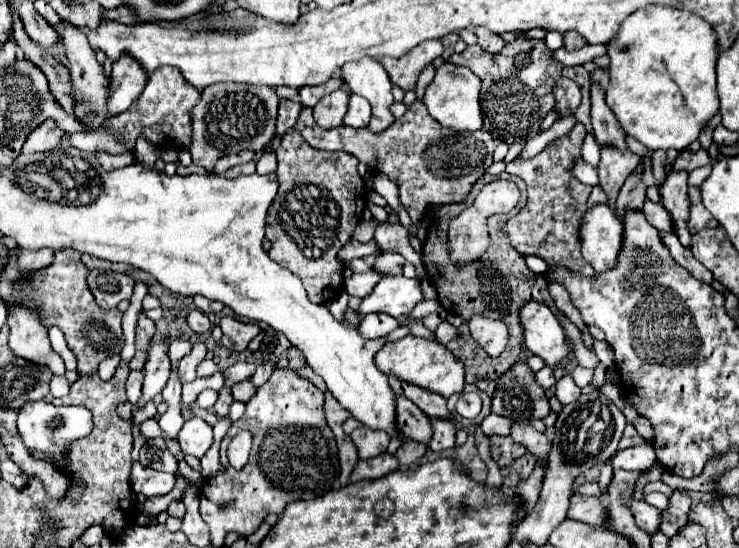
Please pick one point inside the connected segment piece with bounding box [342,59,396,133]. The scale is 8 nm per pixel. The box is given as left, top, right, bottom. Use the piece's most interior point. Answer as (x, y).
(368, 78)

